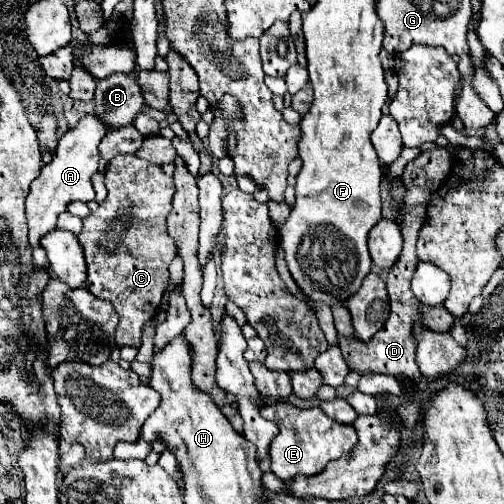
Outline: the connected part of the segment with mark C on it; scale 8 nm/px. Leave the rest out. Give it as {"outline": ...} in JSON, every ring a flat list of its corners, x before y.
{"outline":[[117,155,107,165,105,187,109,191,107,199,99,203,97,211,83,217,83,231,79,233,79,243,85,251,85,261,87,261,87,289,95,297,109,301,115,307,119,315,115,343,119,347,123,345,139,347,141,331,147,325,147,321,157,313,157,307,163,299,163,291,169,279,167,267,177,253,175,241,167,233,167,215,171,211,175,185,173,179,165,175,165,171,159,165,143,161,137,155]]}

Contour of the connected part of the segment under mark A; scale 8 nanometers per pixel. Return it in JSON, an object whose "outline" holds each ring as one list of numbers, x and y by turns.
{"outline":[[85,115,73,129,69,129,57,145,53,161,41,169,41,175,31,183,27,195,27,223,29,223,29,243,33,247,33,263,37,267,47,267,47,255,39,245,39,239,55,229,57,215,65,211,69,201,91,201,95,199,95,189,91,177,97,173,99,165,99,143,109,131,109,125,99,115]]}

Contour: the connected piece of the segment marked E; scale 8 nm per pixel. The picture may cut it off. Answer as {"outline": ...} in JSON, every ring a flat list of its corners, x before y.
{"outline":[[269,403,261,407,261,415,269,421,275,421,279,427,279,435,269,447,269,457,271,471,287,483,291,483,297,475,311,477,321,473,329,461,349,453,357,443,357,433,351,425,341,425,333,421,319,407,297,409,287,403]]}

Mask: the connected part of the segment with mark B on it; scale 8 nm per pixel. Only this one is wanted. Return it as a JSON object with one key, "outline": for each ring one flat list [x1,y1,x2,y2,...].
{"outline":[[135,65,131,73,113,73,97,81,95,113,103,113,103,119,111,121,111,127,131,123,145,105,137,71,141,71,139,65]]}

